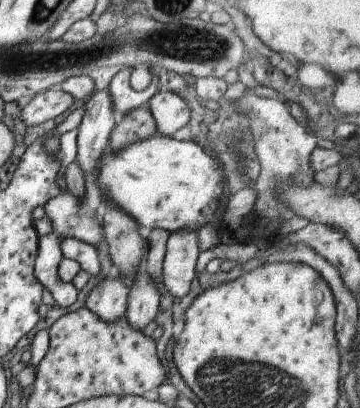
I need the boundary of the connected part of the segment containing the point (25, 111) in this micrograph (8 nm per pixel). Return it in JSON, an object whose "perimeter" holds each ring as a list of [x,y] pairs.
{"perimeter":[[[53,87],[34,95],[27,105],[21,108],[21,119],[23,119],[23,123],[35,127],[43,121],[49,121],[49,119],[55,119],[55,117],[67,113],[74,103],[75,97],[71,93],[65,93],[57,87]]]}

